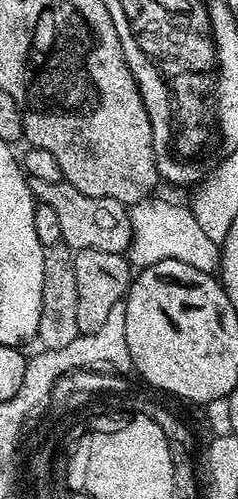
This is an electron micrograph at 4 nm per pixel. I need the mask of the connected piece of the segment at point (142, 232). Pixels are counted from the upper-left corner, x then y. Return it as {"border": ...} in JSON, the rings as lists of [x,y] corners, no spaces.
{"border":[[[148,197],[140,203],[134,204],[130,208],[131,212],[131,245],[129,248],[129,259],[136,268],[142,269],[153,265],[157,261],[165,261],[166,259],[176,259],[177,261],[185,261],[185,265],[193,265],[193,269],[201,269],[202,271],[211,273],[218,268],[219,265],[219,248],[220,244],[212,241],[210,237],[201,229],[201,225],[197,225],[197,217],[191,212],[190,206],[179,203],[170,203],[167,199],[155,199],[156,197]]]}

